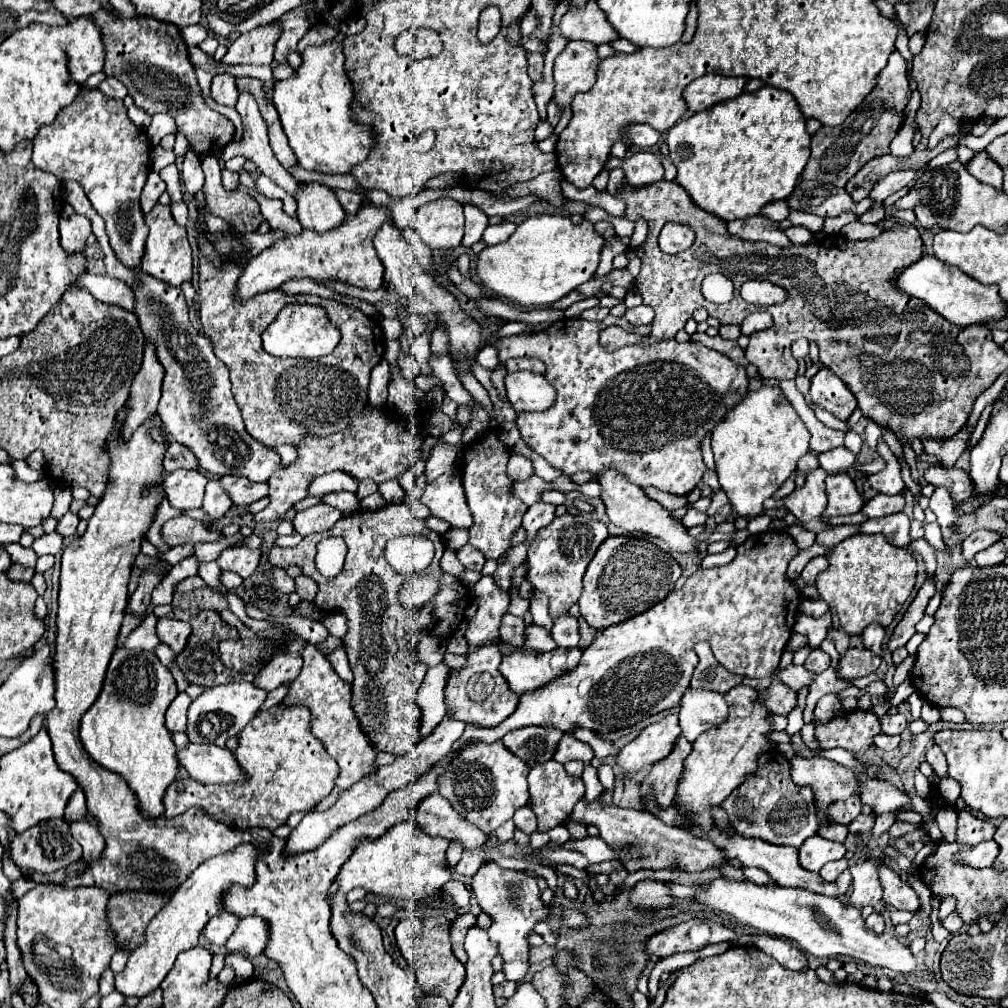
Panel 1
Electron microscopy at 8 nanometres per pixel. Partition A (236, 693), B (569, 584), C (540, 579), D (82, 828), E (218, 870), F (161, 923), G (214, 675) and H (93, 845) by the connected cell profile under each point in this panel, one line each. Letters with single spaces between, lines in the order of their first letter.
A
B C
D H
E F
G

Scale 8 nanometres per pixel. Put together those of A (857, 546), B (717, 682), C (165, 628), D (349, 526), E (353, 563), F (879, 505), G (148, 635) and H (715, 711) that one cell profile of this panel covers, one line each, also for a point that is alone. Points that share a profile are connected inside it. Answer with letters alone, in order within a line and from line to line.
A
B
C
D E
F
G
H

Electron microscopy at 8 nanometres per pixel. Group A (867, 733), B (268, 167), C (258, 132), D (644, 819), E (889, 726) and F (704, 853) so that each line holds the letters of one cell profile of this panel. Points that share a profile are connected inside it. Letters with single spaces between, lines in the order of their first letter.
A
B C
D F
E

